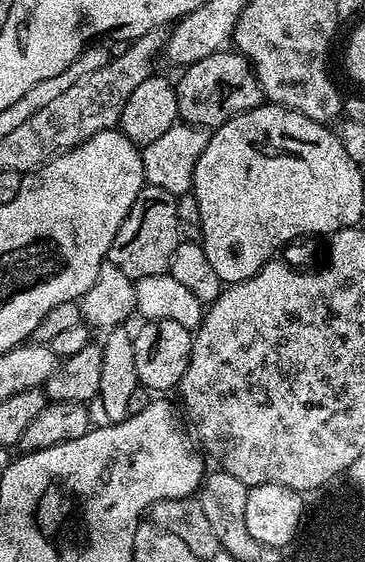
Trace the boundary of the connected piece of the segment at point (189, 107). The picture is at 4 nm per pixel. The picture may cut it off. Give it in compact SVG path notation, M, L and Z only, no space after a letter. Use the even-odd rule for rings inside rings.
M223 49L190 64L176 79L178 113L187 124L217 129L229 119L263 106L264 96L250 63L237 50Z

